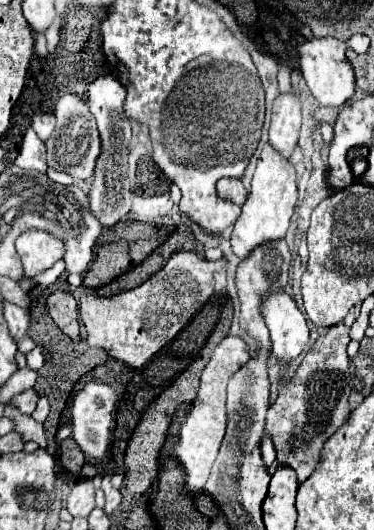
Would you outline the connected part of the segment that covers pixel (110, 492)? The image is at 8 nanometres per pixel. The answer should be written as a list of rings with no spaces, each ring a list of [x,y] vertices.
[[[105,476],[105,478],[103,478],[103,486],[101,486],[101,488],[103,488],[105,498],[107,498],[107,504],[105,504],[105,514],[111,514],[111,512],[113,512],[113,510],[117,510],[117,506],[119,506],[119,490],[111,486],[109,476]]]

